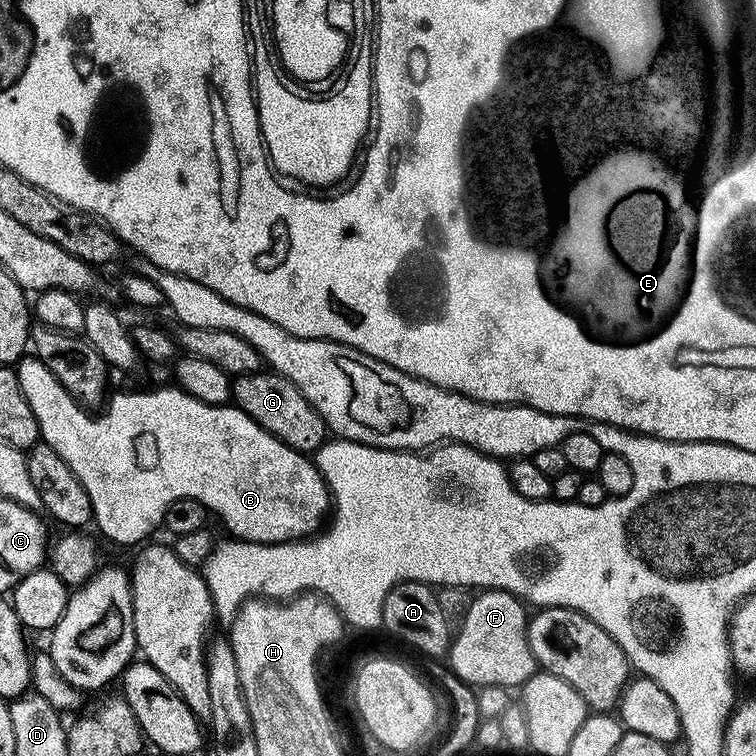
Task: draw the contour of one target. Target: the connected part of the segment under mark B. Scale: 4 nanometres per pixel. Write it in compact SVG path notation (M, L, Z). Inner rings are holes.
M35 358L21 359L15 365L15 370L18 386L22 386L22 394L26 394L26 402L30 402L30 410L34 410L34 418L38 418L41 441L49 444L58 454L58 458L62 458L62 462L66 462L66 466L70 466L70 470L74 470L78 482L82 482L86 494L90 494L90 506L92 507L95 527L100 527L101 534L106 539L113 540L116 544L143 545L151 537L148 535L156 527L159 529L163 525L164 515L170 506L170 502L178 502L178 498L194 498L198 502L202 502L202 506L206 506L213 517L220 516L221 522L232 531L229 533L235 539L250 544L285 544L287 540L302 540L311 537L321 531L322 525L329 515L328 483L322 478L322 474L317 470L315 463L305 453L295 452L289 444L283 444L278 437L270 435L262 426L258 426L258 422L254 422L254 418L247 416L241 408L222 404L207 404L190 394L186 394L178 387L169 386L169 388L152 388L149 392L113 391L107 397L102 410L93 414L89 409L80 405L56 381L54 374L50 374L50 370L41 360Z

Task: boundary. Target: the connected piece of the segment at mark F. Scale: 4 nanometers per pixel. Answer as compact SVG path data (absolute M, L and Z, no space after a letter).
M484 590L472 596L472 605L459 621L460 629L455 629L450 651L446 657L447 663L459 680L464 680L470 686L504 687L509 690L519 689L531 676L535 676L538 665L530 650L528 641L529 613L524 613L525 605L517 597L508 592Z

